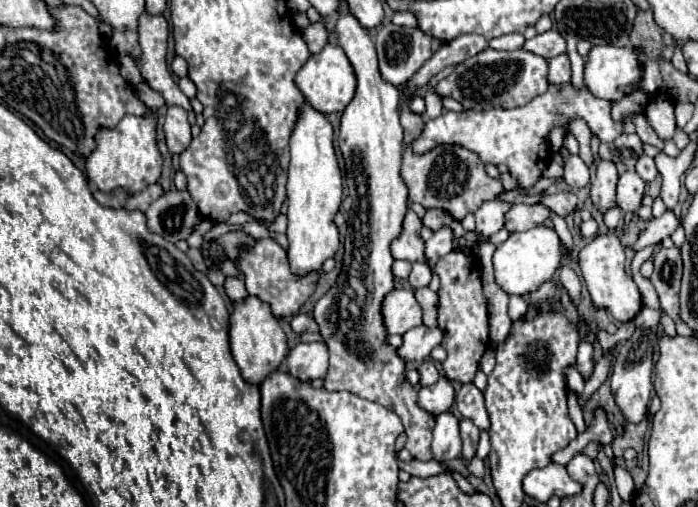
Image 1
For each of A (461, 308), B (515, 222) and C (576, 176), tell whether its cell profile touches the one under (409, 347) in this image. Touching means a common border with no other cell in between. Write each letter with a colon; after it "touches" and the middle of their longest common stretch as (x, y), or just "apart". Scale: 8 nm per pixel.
A: touches (443, 334)
B: apart
C: apart

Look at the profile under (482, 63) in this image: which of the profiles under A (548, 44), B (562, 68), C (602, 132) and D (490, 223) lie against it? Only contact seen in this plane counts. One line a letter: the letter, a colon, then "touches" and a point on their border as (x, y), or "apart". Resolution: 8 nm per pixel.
A: touches (535, 54)
B: touches (547, 73)
C: touches (508, 108)
D: apart

